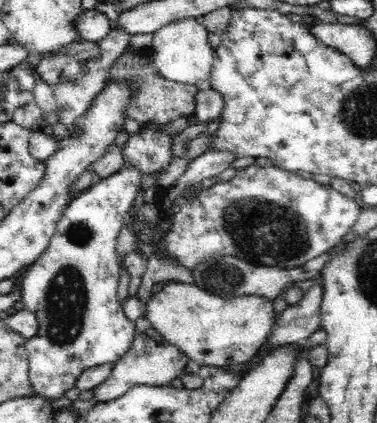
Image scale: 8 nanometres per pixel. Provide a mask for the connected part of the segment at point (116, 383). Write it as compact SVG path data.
M140 333L135 336L132 346L128 352L124 353L121 359L118 359L112 367L108 380L104 380L100 386L96 386L92 390L92 400L96 403L108 402L124 396L130 388L134 388L140 384L147 386L168 386L171 381L184 374L183 369L186 364L190 364L189 358L180 352L173 344L156 343L150 337L146 337L144 342L140 340Z

